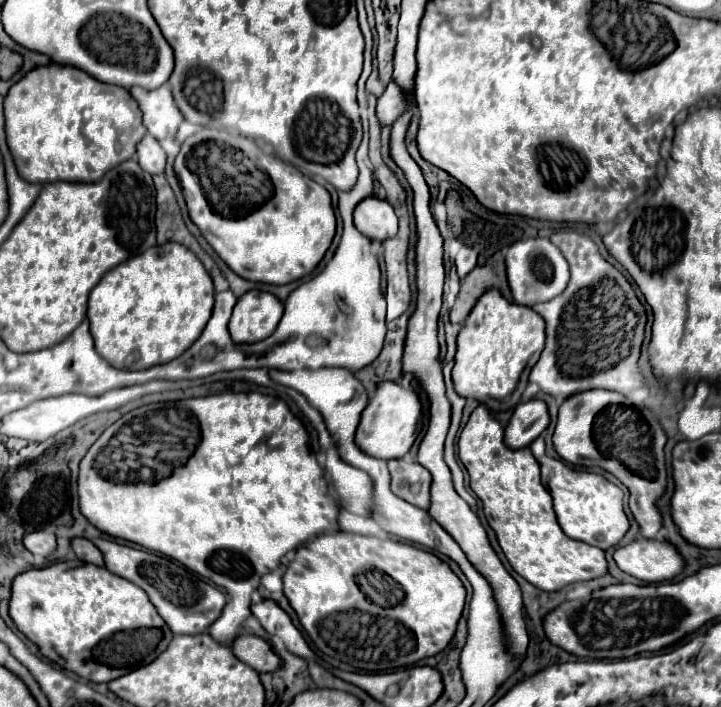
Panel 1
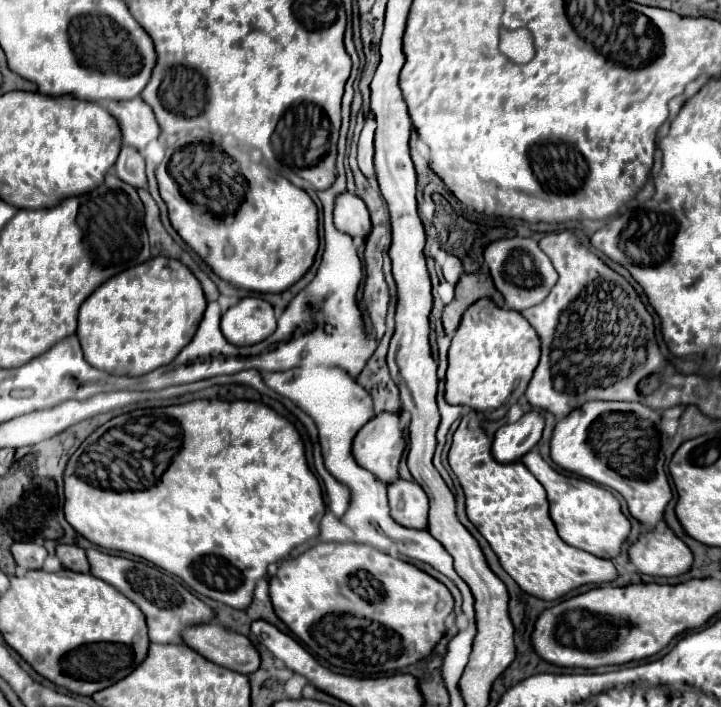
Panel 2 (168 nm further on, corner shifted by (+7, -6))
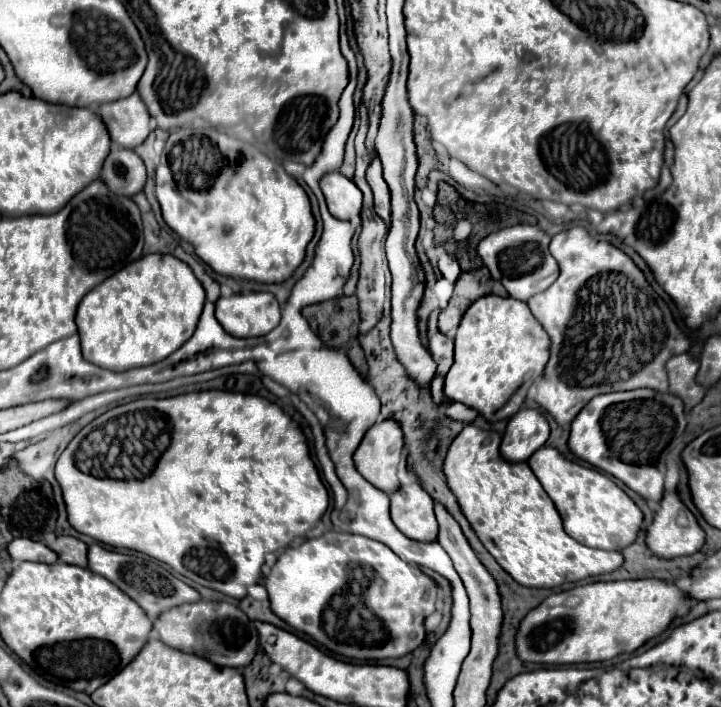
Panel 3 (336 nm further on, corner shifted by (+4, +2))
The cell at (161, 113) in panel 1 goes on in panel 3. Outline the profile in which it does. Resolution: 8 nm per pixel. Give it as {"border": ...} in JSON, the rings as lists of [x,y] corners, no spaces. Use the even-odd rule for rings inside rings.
{"border":[[[136,92],[118,102],[100,104],[96,114],[106,124],[112,142],[122,148],[136,148],[150,134],[150,114]]]}

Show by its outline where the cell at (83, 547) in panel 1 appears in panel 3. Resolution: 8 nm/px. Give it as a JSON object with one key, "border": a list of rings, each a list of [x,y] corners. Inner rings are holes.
{"border":[[[58,536],[50,548],[58,554],[58,558],[66,564],[74,564],[74,566],[80,566],[80,568],[86,568],[88,566],[88,558],[86,558],[86,544],[72,538],[72,536]]]}

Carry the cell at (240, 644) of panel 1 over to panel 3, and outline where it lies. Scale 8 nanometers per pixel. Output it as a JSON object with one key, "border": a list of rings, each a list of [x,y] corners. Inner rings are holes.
{"border":[[[190,602],[182,604],[174,610],[166,610],[166,614],[158,614],[154,620],[154,632],[158,640],[166,642],[170,648],[198,654],[214,662],[216,666],[230,666],[230,668],[244,668],[254,658],[254,648],[258,644],[258,632],[254,622],[234,604],[228,602]]]}

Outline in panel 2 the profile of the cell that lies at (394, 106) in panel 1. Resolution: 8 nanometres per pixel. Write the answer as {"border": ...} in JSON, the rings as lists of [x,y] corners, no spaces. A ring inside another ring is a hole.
{"border":[[[369,114],[359,138],[359,168],[367,178],[375,174],[373,172],[373,136],[375,136],[375,116]]]}

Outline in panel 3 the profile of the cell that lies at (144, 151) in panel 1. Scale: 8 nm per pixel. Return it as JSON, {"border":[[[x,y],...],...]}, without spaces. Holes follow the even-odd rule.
{"border":[[[112,148],[112,152],[108,154],[108,158],[102,166],[100,180],[106,186],[110,186],[110,190],[114,190],[114,194],[134,196],[144,188],[146,166],[134,150],[118,148],[114,152],[114,148]],[[114,156],[116,156],[116,160],[114,160]]]}

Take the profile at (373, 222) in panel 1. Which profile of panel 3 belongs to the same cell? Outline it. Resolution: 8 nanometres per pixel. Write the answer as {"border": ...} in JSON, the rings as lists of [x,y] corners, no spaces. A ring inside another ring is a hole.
{"border":[[[334,172],[322,178],[322,194],[326,198],[330,214],[340,220],[350,220],[362,210],[362,192],[344,174]]]}

